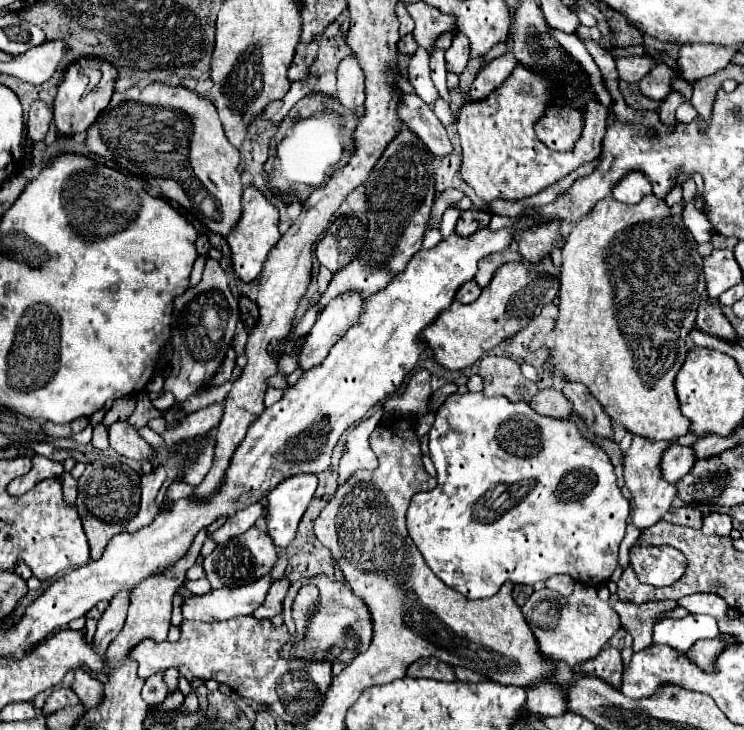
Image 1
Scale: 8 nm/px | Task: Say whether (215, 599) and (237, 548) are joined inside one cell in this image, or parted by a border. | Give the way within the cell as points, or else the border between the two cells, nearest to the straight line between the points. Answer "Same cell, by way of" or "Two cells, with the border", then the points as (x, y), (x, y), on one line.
Two cells, with the border (212, 589), (218, 589), (223, 587), (237, 588), (240, 586), (248, 585), (252, 582), (256, 582), (257, 579), (263, 578), (265, 575), (270, 575)

